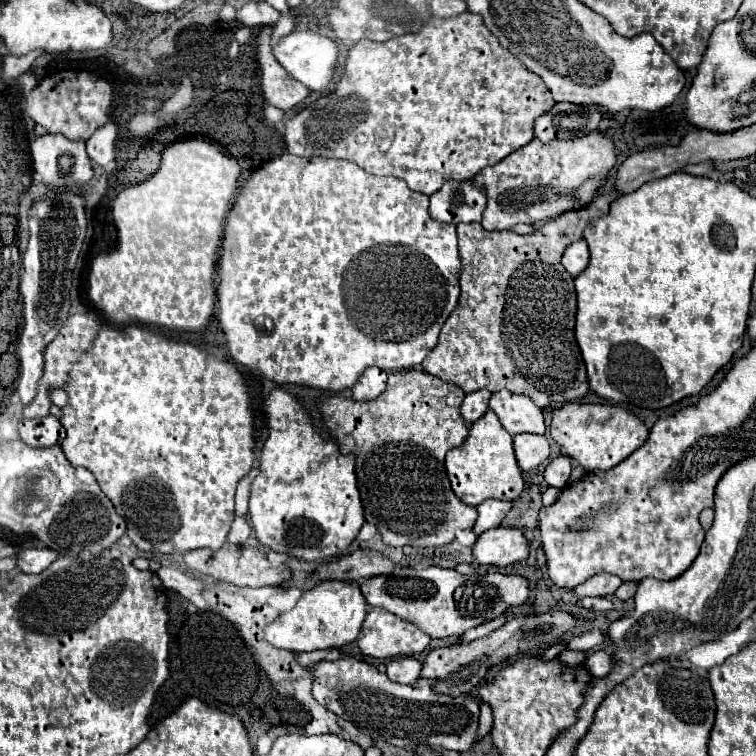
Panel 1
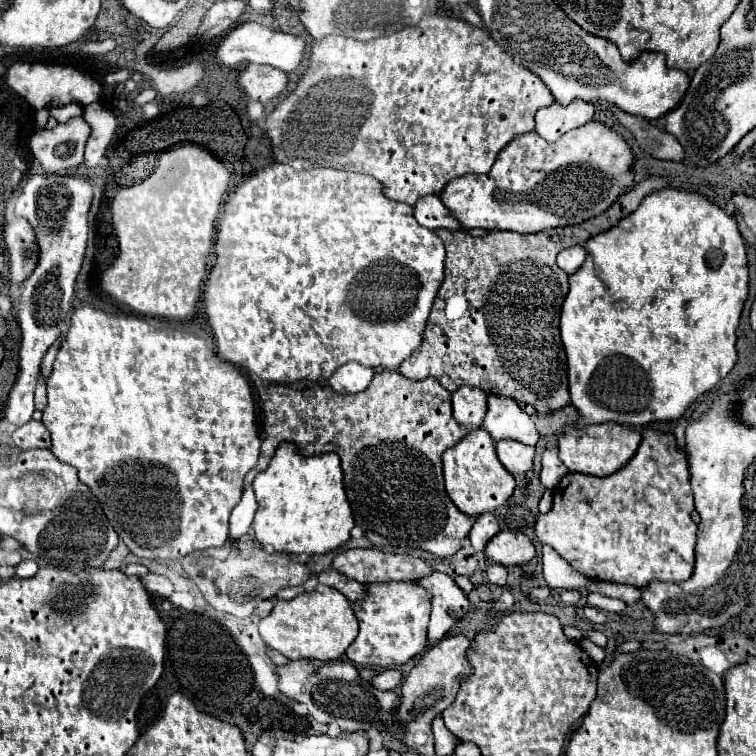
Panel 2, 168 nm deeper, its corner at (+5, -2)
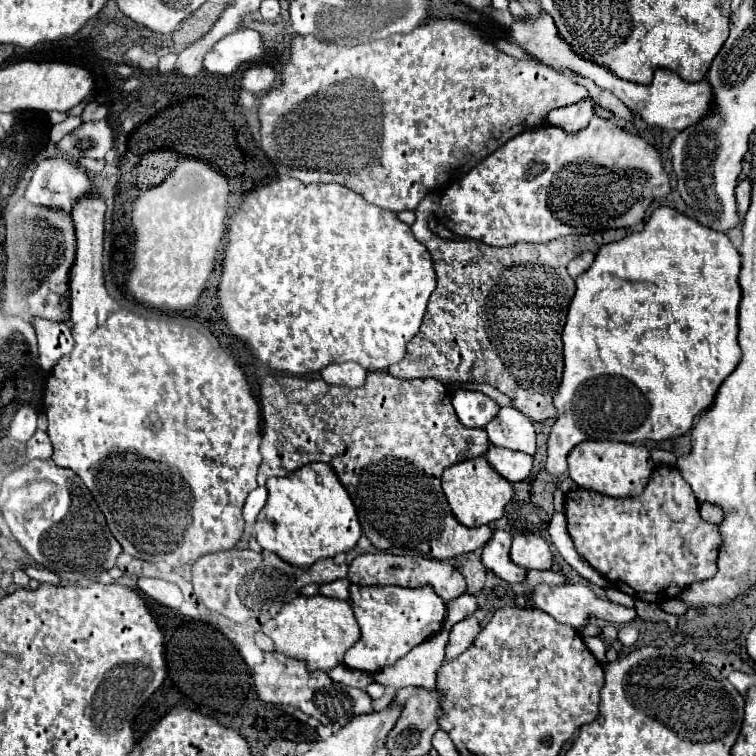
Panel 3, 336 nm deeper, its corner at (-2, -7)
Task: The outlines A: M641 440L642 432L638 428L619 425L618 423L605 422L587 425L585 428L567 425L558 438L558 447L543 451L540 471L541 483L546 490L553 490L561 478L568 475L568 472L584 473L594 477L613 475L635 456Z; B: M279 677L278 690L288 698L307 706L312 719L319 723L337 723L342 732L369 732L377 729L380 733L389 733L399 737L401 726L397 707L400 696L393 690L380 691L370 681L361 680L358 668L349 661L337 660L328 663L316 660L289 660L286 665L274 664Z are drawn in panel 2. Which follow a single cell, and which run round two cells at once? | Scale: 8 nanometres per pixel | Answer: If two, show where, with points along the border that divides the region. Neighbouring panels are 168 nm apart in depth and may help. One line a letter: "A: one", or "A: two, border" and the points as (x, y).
A: two, border (558, 447), (557, 456), (568, 471)
B: one

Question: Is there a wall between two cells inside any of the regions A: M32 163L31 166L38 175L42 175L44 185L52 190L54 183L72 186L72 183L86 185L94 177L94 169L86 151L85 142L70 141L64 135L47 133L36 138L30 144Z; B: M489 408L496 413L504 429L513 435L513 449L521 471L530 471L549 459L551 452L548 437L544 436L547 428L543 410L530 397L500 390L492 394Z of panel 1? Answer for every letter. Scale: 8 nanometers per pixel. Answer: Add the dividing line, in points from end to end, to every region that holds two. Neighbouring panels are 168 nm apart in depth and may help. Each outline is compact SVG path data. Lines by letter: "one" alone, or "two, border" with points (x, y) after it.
A: one
B: two, border (543, 435), (534, 432), (521, 432), (513, 436)

